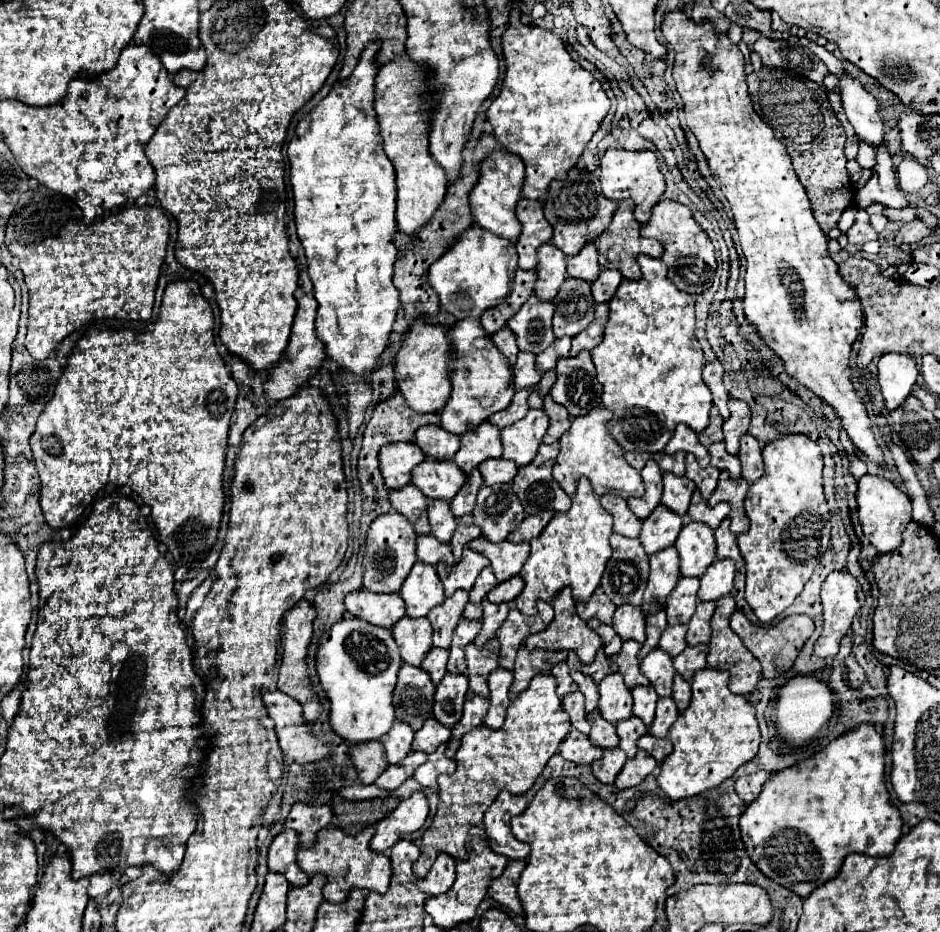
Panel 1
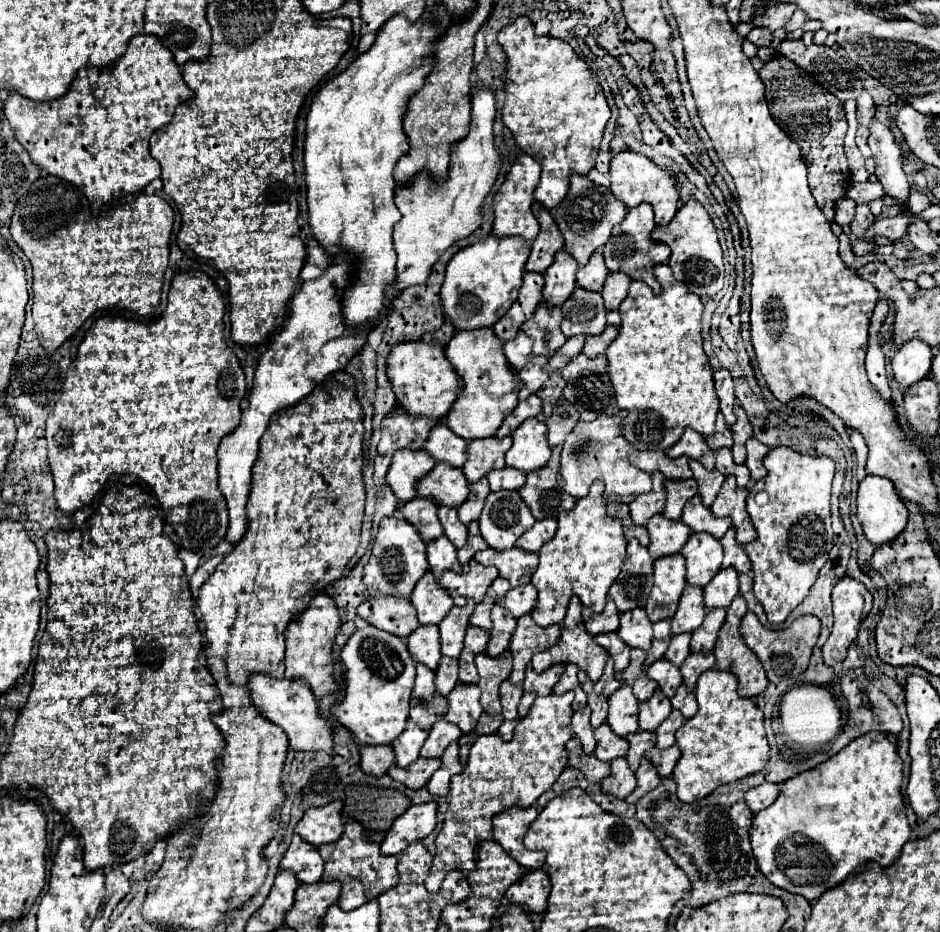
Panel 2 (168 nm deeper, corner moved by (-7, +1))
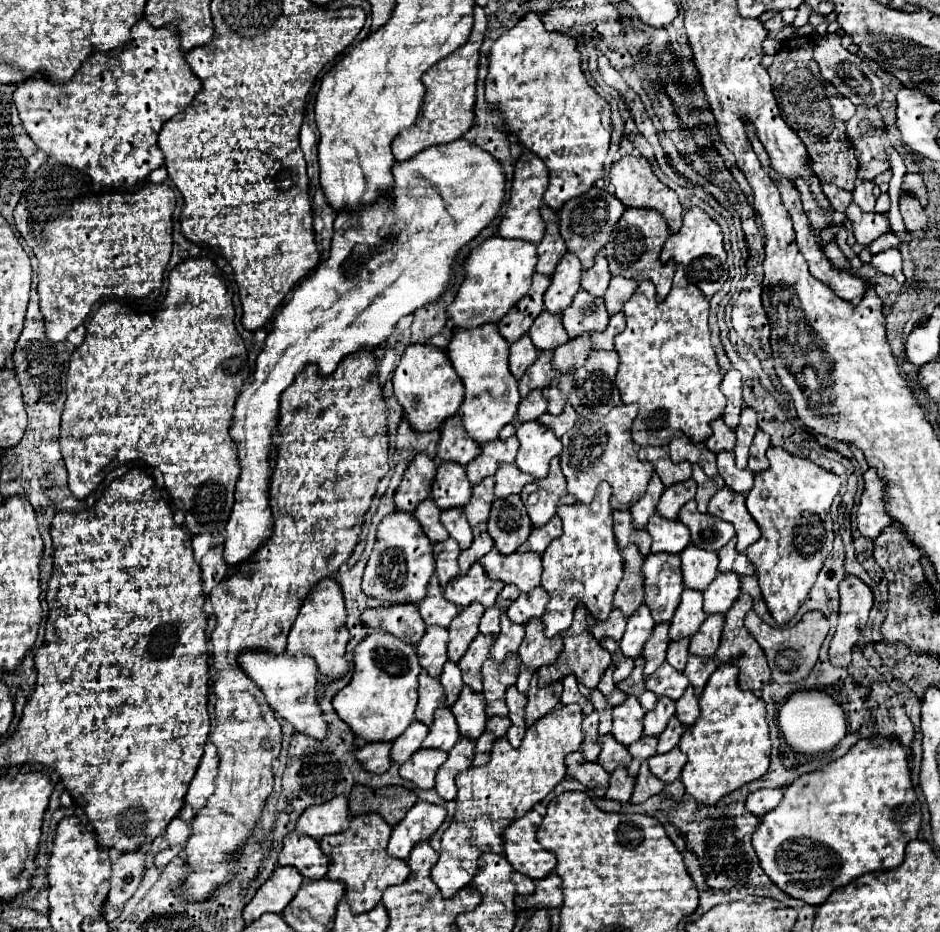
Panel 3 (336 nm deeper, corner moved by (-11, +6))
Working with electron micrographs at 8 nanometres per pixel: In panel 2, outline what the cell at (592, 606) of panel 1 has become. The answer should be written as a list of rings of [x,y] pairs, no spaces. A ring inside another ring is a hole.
[[[607,598],[607,606],[603,610],[603,614],[595,614],[589,608],[583,608],[583,620],[585,620],[585,628],[591,636],[599,634],[599,632],[613,632],[619,628],[619,616],[621,612],[617,610],[615,602],[611,602],[611,598]]]

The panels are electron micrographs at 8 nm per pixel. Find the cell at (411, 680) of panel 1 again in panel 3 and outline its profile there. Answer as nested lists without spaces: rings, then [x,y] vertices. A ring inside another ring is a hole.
[[[425,669],[419,675],[419,703],[415,717],[417,721],[431,725],[433,723],[433,713],[437,707],[445,707],[445,693],[439,683],[439,679],[433,679]]]

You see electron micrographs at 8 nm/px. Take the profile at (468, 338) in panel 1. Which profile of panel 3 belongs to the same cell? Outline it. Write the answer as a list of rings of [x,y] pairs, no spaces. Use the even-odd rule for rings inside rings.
[[[487,323],[477,329],[459,329],[455,331],[447,355],[465,385],[465,401],[461,403],[459,415],[469,437],[477,443],[487,443],[499,437],[503,425],[513,421],[517,405],[521,401],[517,379],[509,371],[509,343],[501,337],[497,325]]]

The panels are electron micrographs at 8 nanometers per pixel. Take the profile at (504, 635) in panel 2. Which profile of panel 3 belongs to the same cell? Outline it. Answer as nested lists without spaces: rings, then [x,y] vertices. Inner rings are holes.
[[[505,613],[501,617],[501,633],[495,641],[495,645],[491,647],[491,657],[499,663],[503,663],[507,659],[507,655],[517,653],[521,641],[525,637],[525,627],[513,623]]]

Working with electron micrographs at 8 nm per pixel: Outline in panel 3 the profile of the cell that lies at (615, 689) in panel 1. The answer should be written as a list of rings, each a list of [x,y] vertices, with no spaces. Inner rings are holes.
[[[629,695],[623,705],[613,707],[613,735],[615,739],[629,747],[631,743],[639,741],[643,735],[643,717],[645,711],[639,705],[639,699]]]

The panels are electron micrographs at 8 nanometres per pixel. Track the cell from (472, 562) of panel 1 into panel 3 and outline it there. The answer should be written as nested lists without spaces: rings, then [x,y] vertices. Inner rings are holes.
[[[475,563],[465,575],[459,575],[455,577],[455,581],[447,583],[445,599],[459,607],[467,607],[475,601],[485,607],[491,607],[495,605],[501,589],[503,589],[503,583],[489,579],[483,567]]]

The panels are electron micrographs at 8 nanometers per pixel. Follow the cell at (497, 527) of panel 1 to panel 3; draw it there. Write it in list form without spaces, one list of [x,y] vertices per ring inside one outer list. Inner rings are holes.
[[[511,495],[507,499],[495,499],[487,527],[491,539],[495,541],[495,547],[503,555],[515,553],[517,547],[527,541],[533,529],[519,495]]]

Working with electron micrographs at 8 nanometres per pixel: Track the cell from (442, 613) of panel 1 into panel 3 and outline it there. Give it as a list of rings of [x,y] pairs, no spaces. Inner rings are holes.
[[[473,603],[473,605],[461,609],[459,615],[451,621],[451,625],[449,625],[449,659],[451,661],[457,663],[465,655],[473,637],[477,637],[483,611],[485,611],[483,605]]]

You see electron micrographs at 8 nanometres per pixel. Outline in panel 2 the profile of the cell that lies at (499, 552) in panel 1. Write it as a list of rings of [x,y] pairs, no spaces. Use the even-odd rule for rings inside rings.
[[[517,546],[511,550],[505,550],[505,552],[487,548],[487,550],[479,550],[475,554],[477,562],[481,562],[485,566],[497,566],[499,576],[507,578],[513,588],[531,582],[533,570],[537,568],[537,562],[539,562],[537,558],[539,558],[537,552],[527,552]]]

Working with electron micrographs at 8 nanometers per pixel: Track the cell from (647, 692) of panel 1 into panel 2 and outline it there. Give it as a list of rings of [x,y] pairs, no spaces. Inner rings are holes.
[[[657,688],[651,698],[639,702],[639,728],[653,732],[669,714],[671,714],[671,702]]]

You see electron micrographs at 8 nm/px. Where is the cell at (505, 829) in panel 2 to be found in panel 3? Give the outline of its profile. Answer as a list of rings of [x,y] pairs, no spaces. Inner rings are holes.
[[[529,811],[525,817],[513,821],[505,829],[505,857],[523,875],[531,879],[543,879],[557,865],[551,851],[543,849],[535,839],[537,827],[541,825],[541,815]]]

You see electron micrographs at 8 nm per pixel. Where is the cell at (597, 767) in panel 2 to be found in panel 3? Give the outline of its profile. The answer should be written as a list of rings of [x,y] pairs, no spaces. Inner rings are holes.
[[[571,753],[567,757],[567,777],[583,783],[589,791],[595,793],[595,797],[605,797],[609,787],[609,773],[605,773],[605,769],[597,763],[585,761],[581,753]]]

